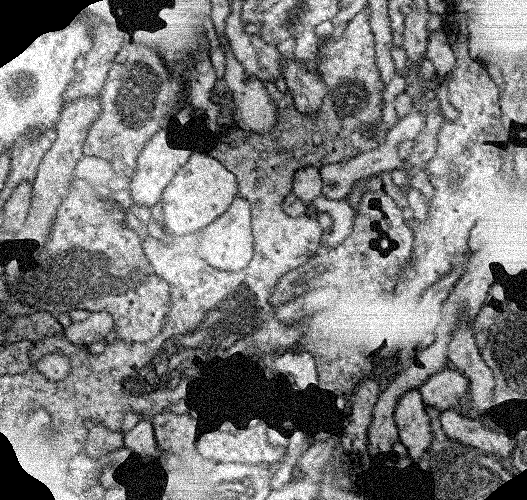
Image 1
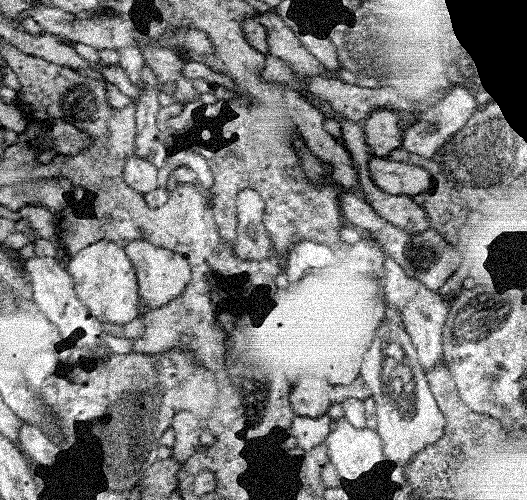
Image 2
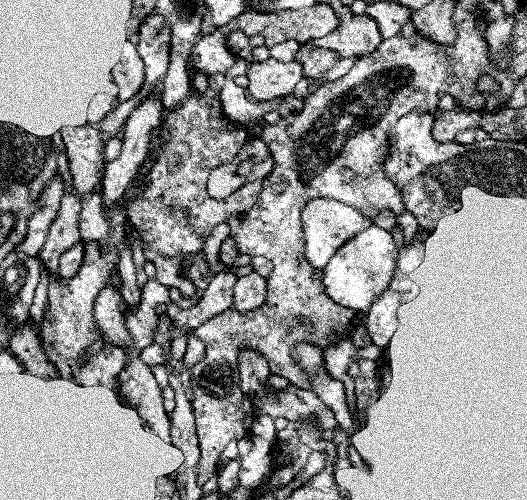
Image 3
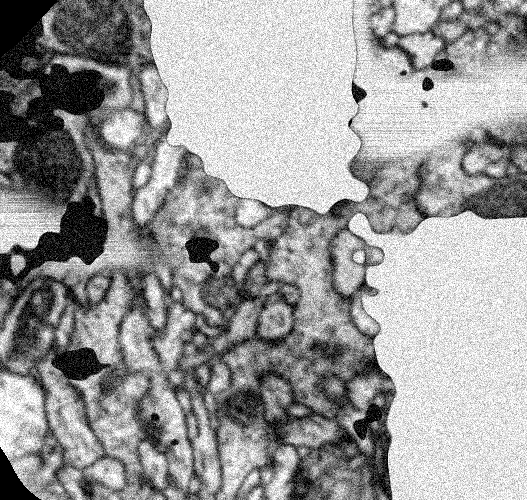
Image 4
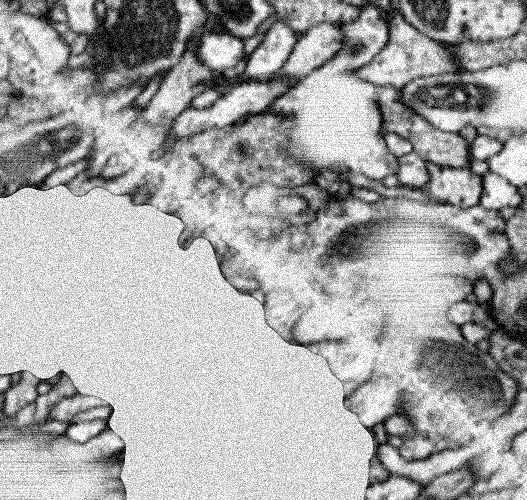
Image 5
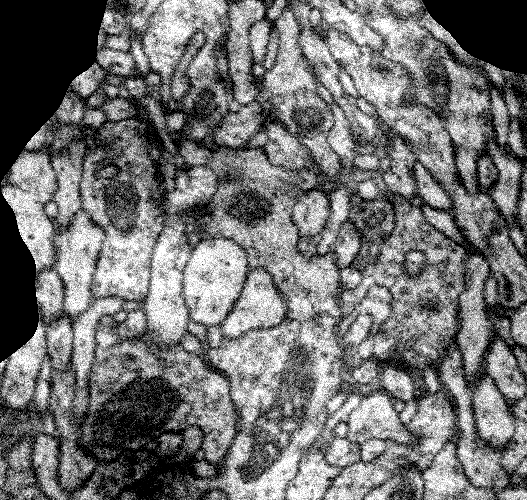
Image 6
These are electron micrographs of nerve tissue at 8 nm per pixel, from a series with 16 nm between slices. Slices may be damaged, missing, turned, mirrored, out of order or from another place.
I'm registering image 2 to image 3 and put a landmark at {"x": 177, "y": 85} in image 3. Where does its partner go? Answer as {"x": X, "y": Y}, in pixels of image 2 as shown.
{"x": 356, "y": 214}

